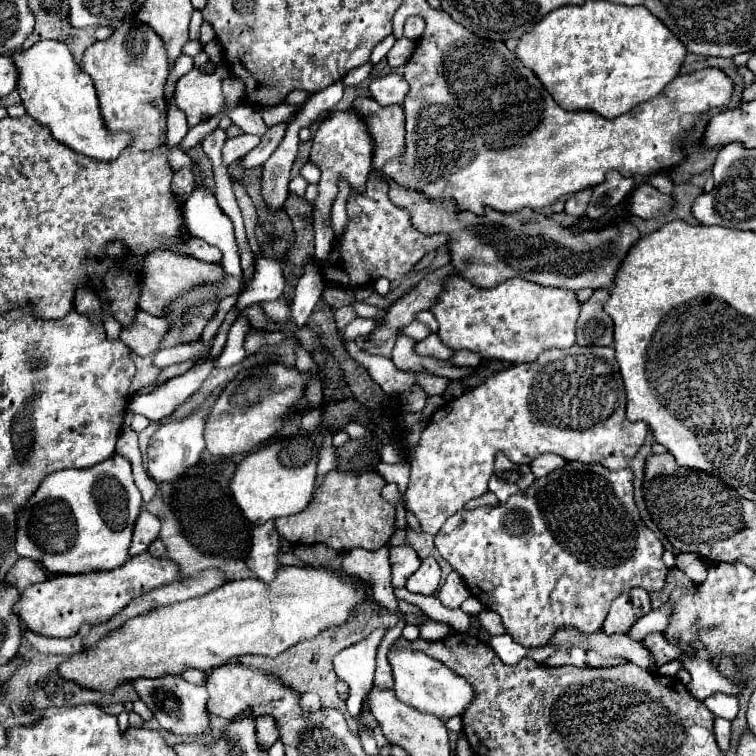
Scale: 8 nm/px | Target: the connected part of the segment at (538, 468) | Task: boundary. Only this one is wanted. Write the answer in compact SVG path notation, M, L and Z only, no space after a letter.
M541 454L541 456L537 456L537 458L529 464L529 468L531 468L531 472L533 472L535 478L545 476L545 474L549 474L551 470L557 470L559 466L565 466L565 460L563 460L561 456L555 456L555 454Z

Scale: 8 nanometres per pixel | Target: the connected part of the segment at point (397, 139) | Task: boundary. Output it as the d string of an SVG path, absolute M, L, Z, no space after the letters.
M357 98L353 110L363 116L375 140L373 172L379 172L387 160L403 154L403 146L405 146L403 108L381 106L373 98Z

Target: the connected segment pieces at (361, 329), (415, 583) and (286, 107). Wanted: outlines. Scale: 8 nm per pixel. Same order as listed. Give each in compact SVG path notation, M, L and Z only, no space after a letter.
M355 318L343 330L343 340L347 342L347 340L357 340L361 336L367 336L367 334L371 334L373 326L375 326L375 320L371 320L371 318Z
M427 558L427 560L423 560L421 568L407 580L405 588L409 592L429 596L429 594L435 594L439 590L439 578L441 578L439 564L435 562L435 558Z
M283 104L283 106L273 106L271 110L261 110L267 126L289 122L295 116L295 112L297 112L297 106L293 106L293 104Z

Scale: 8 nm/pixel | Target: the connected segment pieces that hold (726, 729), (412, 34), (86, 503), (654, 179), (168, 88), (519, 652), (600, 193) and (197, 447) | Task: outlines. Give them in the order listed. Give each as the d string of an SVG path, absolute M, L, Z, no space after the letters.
M717 718L717 720L715 720L715 734L717 734L719 748L721 748L723 752L727 752L729 746L731 746L731 720Z
M411 16L405 22L405 36L411 40L417 40L425 30L425 20L421 16Z
M119 454L91 468L53 472L39 484L27 504L17 510L19 520L15 532L15 550L23 558L41 562L51 574L89 574L119 568L131 558L129 546L141 506L143 498L133 482L131 462Z
M653 174L653 176L649 176L647 180L649 180L651 186L655 186L655 188L657 188L659 192L663 192L663 194L671 194L671 192L673 192L673 182L669 180L667 174Z
M189 56L177 58L175 68L171 70L171 74L167 76L167 82L165 82L165 100L167 100L167 106L169 106L169 102L171 102L171 94L173 94L173 90L175 90L177 80L179 80L187 70L191 70L191 68L193 68L193 58L189 58Z
M503 634L503 636L491 636L491 638L487 640L487 644L489 644L489 646L493 648L493 652L495 652L505 664L509 664L509 666L519 664L519 662L527 656L527 652L529 652L525 646L515 644L513 638L507 638L507 634Z
M609 170L605 180L593 188L593 196L587 208L587 218L601 218L607 210L617 206L635 186L635 178L625 178L619 170Z
M193 410L181 422L167 422L155 432L155 436L151 438L149 448L147 448L147 454L149 454L147 474L149 474L151 480L155 480L155 482L175 482L191 466L195 466L199 462L201 452L203 452L203 426L205 426L207 414L209 414L209 410Z

